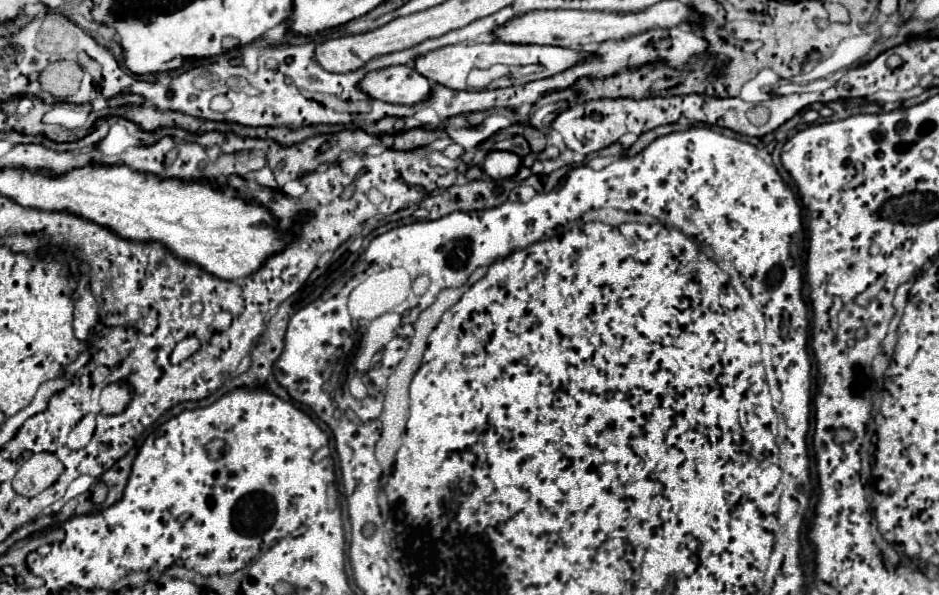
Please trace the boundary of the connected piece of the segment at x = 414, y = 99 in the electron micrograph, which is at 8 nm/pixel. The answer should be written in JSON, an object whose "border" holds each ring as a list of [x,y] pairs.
{"border":[[[397,65],[369,73],[361,81],[361,89],[373,99],[397,105],[415,105],[429,97],[431,83],[415,71],[413,65]]]}

